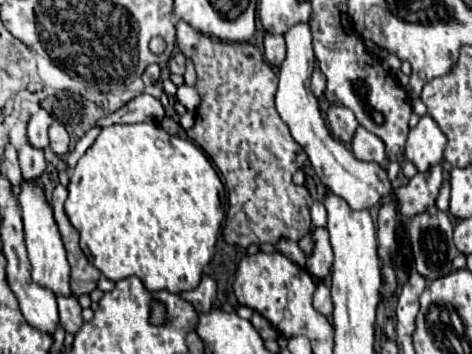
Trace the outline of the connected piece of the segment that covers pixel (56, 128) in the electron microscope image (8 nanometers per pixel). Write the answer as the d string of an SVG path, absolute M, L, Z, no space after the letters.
M52 123L50 125L50 149L56 153L56 155L66 155L68 153L68 133L64 129L64 125L60 123Z

